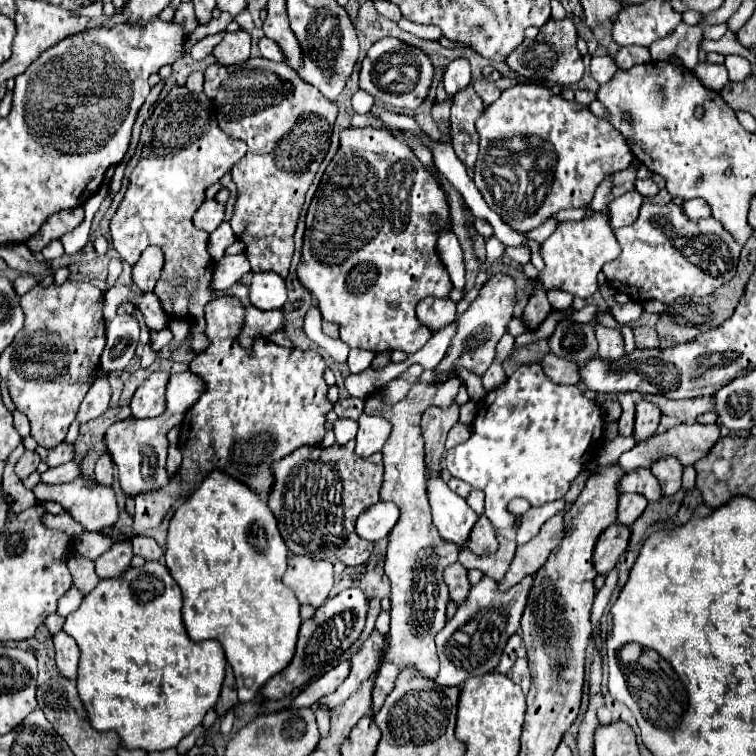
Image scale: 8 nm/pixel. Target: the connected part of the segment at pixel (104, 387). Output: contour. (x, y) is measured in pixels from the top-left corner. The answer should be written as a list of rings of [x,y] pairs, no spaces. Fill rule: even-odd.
[[[98,378],[92,384],[92,388],[88,390],[84,402],[80,404],[76,420],[80,424],[86,424],[86,422],[102,416],[108,410],[108,402],[110,402],[110,384],[108,384],[108,378]]]

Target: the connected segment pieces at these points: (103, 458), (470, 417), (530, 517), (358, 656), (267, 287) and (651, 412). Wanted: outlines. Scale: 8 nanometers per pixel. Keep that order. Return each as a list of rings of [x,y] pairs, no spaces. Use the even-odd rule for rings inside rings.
[[[102,452],[96,460],[96,480],[102,484],[112,484],[112,472],[114,472],[114,462],[108,452]]]
[[[466,402],[466,404],[460,408],[460,424],[470,426],[470,424],[474,422],[474,416],[476,416],[476,404],[474,404],[474,402]]]
[[[556,500],[552,504],[544,504],[544,506],[538,506],[538,508],[530,508],[522,520],[520,520],[520,526],[518,526],[518,536],[516,536],[516,544],[526,544],[528,540],[532,540],[538,532],[540,532],[540,526],[552,518],[554,514],[562,512],[566,508],[566,502],[564,500]]]
[[[372,630],[372,634],[368,636],[368,640],[364,640],[364,644],[360,646],[360,650],[352,656],[352,660],[350,660],[350,664],[352,664],[352,668],[350,668],[350,676],[344,680],[344,684],[340,684],[340,688],[336,690],[336,692],[332,692],[330,696],[324,696],[322,700],[318,700],[318,702],[322,702],[322,704],[326,704],[328,708],[332,708],[332,706],[336,706],[336,704],[342,704],[356,688],[360,688],[360,684],[378,668],[378,662],[380,662],[380,652],[382,652],[382,642],[384,642],[384,638],[382,638],[382,634],[378,632],[378,630]]]
[[[272,272],[254,274],[250,282],[250,302],[260,310],[276,310],[286,302],[284,280]]]
[[[640,402],[636,406],[636,426],[634,426],[636,442],[652,438],[656,434],[658,422],[660,422],[660,410],[654,404]]]

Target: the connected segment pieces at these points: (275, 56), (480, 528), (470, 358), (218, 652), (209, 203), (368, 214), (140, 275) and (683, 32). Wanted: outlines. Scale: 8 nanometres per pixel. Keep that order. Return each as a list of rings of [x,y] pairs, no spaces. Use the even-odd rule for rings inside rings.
[[[260,38],[258,40],[258,50],[260,50],[260,56],[262,58],[276,60],[276,62],[282,62],[284,60],[284,56],[280,56],[280,48],[276,48],[276,42],[272,42],[268,38]]]
[[[484,514],[478,518],[478,524],[472,530],[472,544],[468,544],[468,548],[474,554],[490,554],[490,552],[496,552],[494,528],[492,528],[490,520]]]
[[[498,274],[492,276],[478,292],[476,300],[456,318],[456,334],[450,342],[450,348],[446,352],[446,356],[442,358],[442,362],[436,366],[436,374],[446,374],[452,372],[456,374],[458,368],[466,368],[472,370],[476,374],[484,374],[488,370],[488,366],[494,362],[496,358],[496,344],[498,340],[506,334],[508,322],[512,320],[512,310],[514,310],[514,280],[506,274]]]
[[[146,562],[142,568],[130,568],[124,576],[120,576],[120,580],[100,580],[98,586],[84,596],[80,608],[76,612],[72,612],[66,622],[64,622],[64,632],[70,634],[78,648],[80,648],[80,664],[78,664],[78,694],[80,700],[86,708],[88,714],[88,722],[92,724],[94,730],[114,730],[120,740],[122,740],[122,748],[126,750],[146,750],[146,752],[154,752],[154,750],[166,750],[166,748],[176,748],[178,742],[188,736],[196,726],[200,726],[202,718],[206,716],[206,712],[216,704],[218,696],[220,696],[220,688],[224,682],[224,672],[226,672],[226,660],[224,660],[224,650],[220,648],[220,644],[216,644],[214,640],[206,640],[206,642],[190,642],[188,634],[186,634],[186,626],[182,622],[182,594],[178,584],[174,582],[174,578],[170,576],[168,568],[160,562]]]
[[[204,200],[204,204],[198,208],[194,216],[194,224],[196,228],[202,228],[210,234],[224,222],[224,212],[226,212],[226,204],[218,200]]]
[[[346,128],[340,132],[340,148],[336,152],[336,156],[332,158],[332,162],[328,164],[320,186],[314,194],[314,200],[308,208],[306,214],[306,232],[304,232],[304,246],[302,246],[302,262],[296,268],[298,280],[302,282],[302,286],[316,298],[316,302],[320,304],[320,314],[326,322],[338,324],[340,330],[340,340],[346,342],[350,348],[360,348],[360,350],[372,350],[372,352],[382,352],[382,350],[402,350],[408,356],[418,352],[432,336],[432,331],[424,324],[416,321],[414,309],[416,304],[428,296],[434,298],[448,298],[450,290],[452,290],[452,280],[448,276],[448,270],[444,268],[442,260],[440,260],[440,252],[438,252],[438,234],[440,234],[440,226],[450,228],[450,206],[446,202],[446,194],[440,186],[440,182],[436,180],[436,176],[422,166],[422,162],[414,156],[414,152],[404,144],[404,140],[392,136],[386,130],[376,130],[376,128]],[[432,216],[436,216],[440,220],[440,224],[432,222]]]
[[[158,246],[146,248],[132,268],[132,282],[136,284],[136,288],[140,288],[142,292],[152,292],[162,270],[162,262],[164,256]]]
[[[680,22],[672,36],[666,36],[664,40],[658,40],[650,46],[652,60],[668,60],[670,54],[676,54],[682,60],[682,66],[694,68],[698,64],[698,44],[702,40],[702,28],[700,26],[688,26]]]

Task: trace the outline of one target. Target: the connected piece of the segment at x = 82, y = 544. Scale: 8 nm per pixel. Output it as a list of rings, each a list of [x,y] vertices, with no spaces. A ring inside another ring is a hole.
[[[84,532],[80,538],[74,540],[74,548],[90,560],[96,560],[100,554],[108,552],[114,544],[116,544],[116,540],[108,534],[102,534],[102,532],[94,532],[94,534]]]

